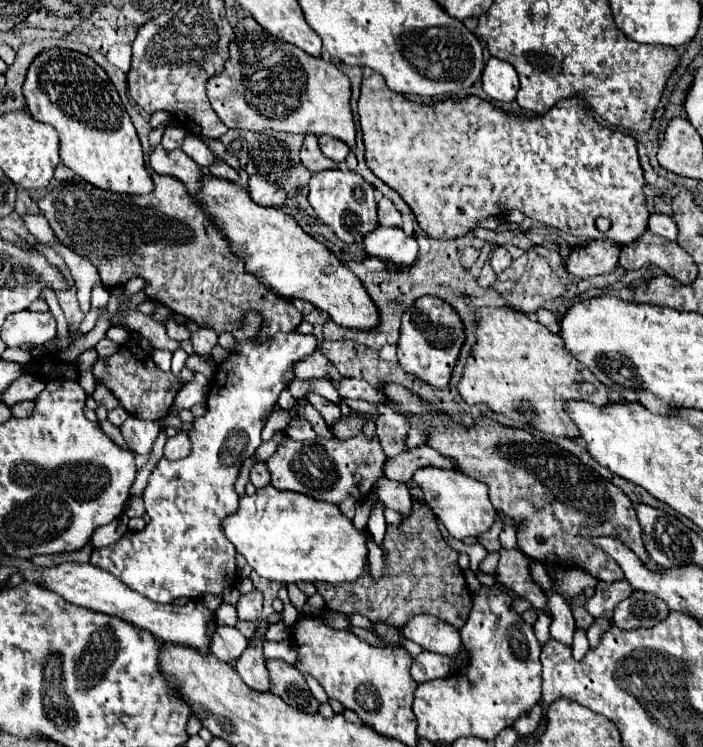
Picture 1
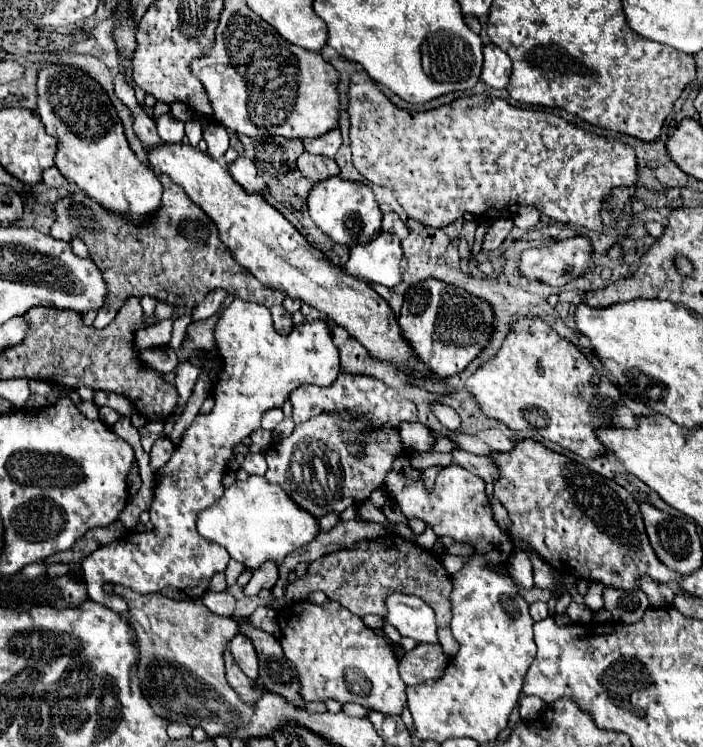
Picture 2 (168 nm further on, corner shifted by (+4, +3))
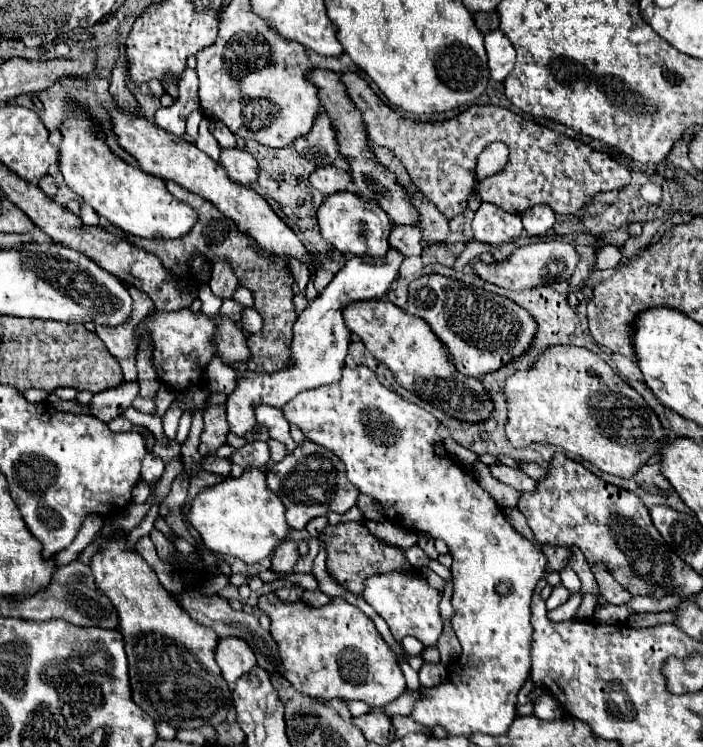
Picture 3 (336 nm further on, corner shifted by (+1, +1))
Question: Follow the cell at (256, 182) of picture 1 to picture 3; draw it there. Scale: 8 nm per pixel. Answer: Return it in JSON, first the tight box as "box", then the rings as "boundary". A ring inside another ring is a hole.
{"box":[218,149,258,187],"boundary":[[[220,149],[220,161],[218,163],[226,169],[228,177],[234,183],[252,187],[256,183],[256,179],[258,179],[258,163],[248,151]]]}

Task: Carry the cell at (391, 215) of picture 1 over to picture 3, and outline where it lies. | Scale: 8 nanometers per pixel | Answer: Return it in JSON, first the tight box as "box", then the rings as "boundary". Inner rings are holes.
{"box":[390,225,422,257],"boundary":[[[394,225],[390,233],[390,247],[400,251],[404,257],[422,255],[422,233],[420,227],[410,225]]]}

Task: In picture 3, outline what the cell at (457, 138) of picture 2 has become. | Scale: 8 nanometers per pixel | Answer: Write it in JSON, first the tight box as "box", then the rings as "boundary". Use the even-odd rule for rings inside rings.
{"box":[342,73,630,219],"boundary":[[[342,73],[342,81],[344,81],[346,89],[348,89],[350,99],[362,111],[362,119],[366,123],[366,131],[368,131],[370,141],[376,141],[378,145],[384,145],[384,147],[392,149],[394,155],[408,169],[408,173],[412,177],[412,183],[448,219],[452,219],[454,215],[460,215],[466,209],[466,199],[472,195],[472,191],[478,191],[482,201],[492,203],[492,205],[500,207],[506,213],[524,213],[526,209],[542,203],[542,205],[552,207],[554,213],[576,215],[584,205],[588,205],[592,201],[592,197],[596,193],[612,191],[612,189],[624,189],[630,183],[630,171],[624,165],[620,165],[618,161],[610,159],[606,153],[594,151],[592,147],[588,147],[588,145],[584,145],[580,141],[574,141],[574,139],[570,139],[570,137],[566,137],[562,133],[556,133],[556,131],[552,131],[548,127],[536,125],[536,123],[524,119],[522,115],[512,113],[510,109],[496,107],[496,105],[470,105],[458,117],[438,121],[438,123],[416,123],[416,121],[400,117],[396,111],[392,111],[388,105],[384,105],[378,99],[378,95],[372,91],[370,83],[366,83],[366,79],[360,77],[358,73]],[[494,141],[502,141],[504,145],[508,145],[508,151],[510,151],[508,153],[508,163],[500,173],[490,175],[484,181],[476,183],[476,173],[474,173],[476,159],[484,151],[484,147],[494,143]]]}

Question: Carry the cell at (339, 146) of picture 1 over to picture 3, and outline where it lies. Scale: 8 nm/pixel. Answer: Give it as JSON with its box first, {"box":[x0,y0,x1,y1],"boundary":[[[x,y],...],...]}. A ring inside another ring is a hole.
{"box":[294,111,338,167],"boundary":[[[324,111],[318,113],[310,133],[306,133],[294,141],[294,149],[304,159],[314,163],[316,167],[326,167],[326,165],[334,163],[334,159],[338,157],[336,131],[334,131],[332,123],[328,121],[328,117],[324,115]]]}

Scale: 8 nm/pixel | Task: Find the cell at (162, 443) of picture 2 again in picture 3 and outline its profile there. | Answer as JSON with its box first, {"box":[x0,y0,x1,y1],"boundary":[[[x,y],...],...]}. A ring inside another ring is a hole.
{"box":[140,453,164,485],"boundary":[[[148,453],[142,461],[142,471],[140,471],[140,481],[152,485],[154,481],[160,479],[160,475],[164,473],[164,463],[160,457],[156,457],[154,453]]]}

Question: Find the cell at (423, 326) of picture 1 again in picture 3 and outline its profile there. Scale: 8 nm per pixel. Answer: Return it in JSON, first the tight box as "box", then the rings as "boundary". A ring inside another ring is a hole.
{"box":[406,275,538,377],"boundary":[[[424,275],[412,281],[406,311],[424,319],[450,349],[456,369],[472,377],[484,377],[522,357],[530,349],[538,329],[534,317],[512,299],[444,275]]]}

